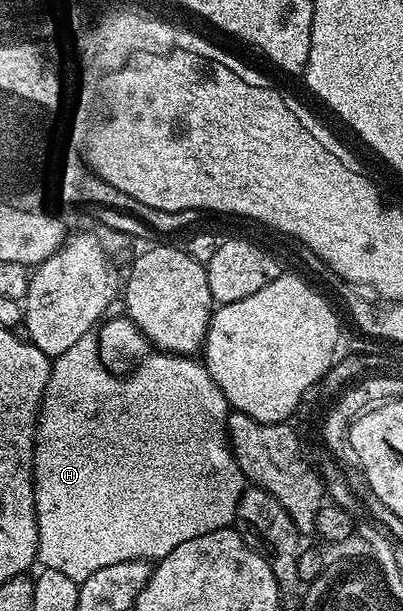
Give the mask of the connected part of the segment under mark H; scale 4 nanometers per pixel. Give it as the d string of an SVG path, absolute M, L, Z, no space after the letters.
M90 333L66 349L65 353L55 357L51 365L49 381L45 385L43 400L39 406L39 421L35 424L33 469L35 470L35 516L39 530L38 562L44 568L55 569L71 579L81 581L97 573L97 569L106 569L108 565L118 565L121 561L164 559L184 541L193 541L193 537L205 537L205 533L231 527L236 522L239 499L245 490L245 480L243 471L237 465L225 438L228 414L229 404L221 393L217 381L213 381L206 366L198 358L189 355L151 353L140 360L130 373L115 374L103 363L100 340Z

